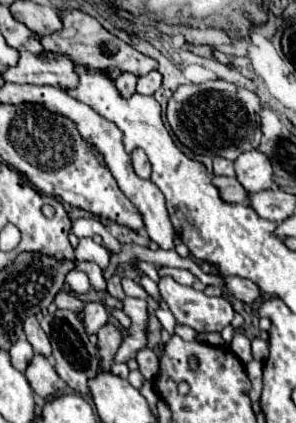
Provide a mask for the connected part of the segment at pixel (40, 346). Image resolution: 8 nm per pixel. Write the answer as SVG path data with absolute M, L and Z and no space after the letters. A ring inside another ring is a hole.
M32 316L32 318L26 318L24 320L24 332L26 332L26 338L28 342L32 344L34 352L44 356L44 358L50 358L52 356L52 346L50 346L50 340L48 336L44 334L44 330L40 328L38 320Z

